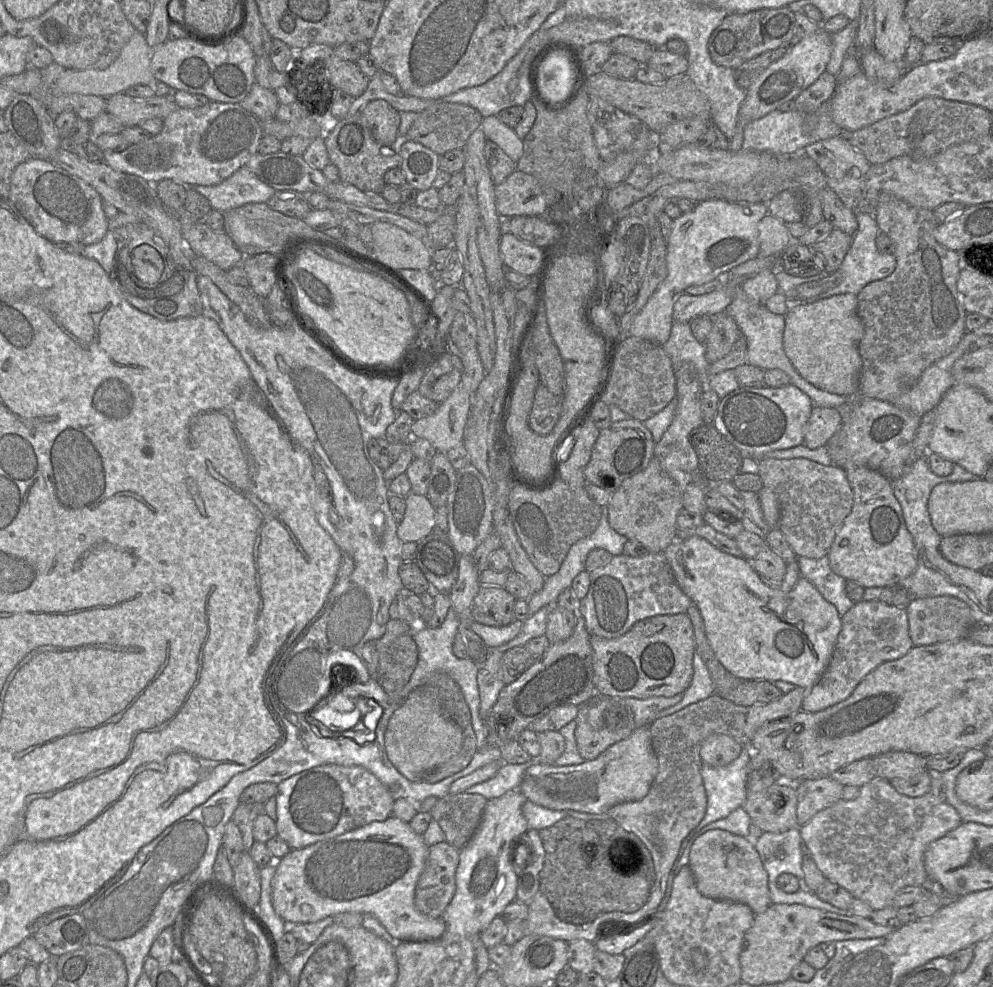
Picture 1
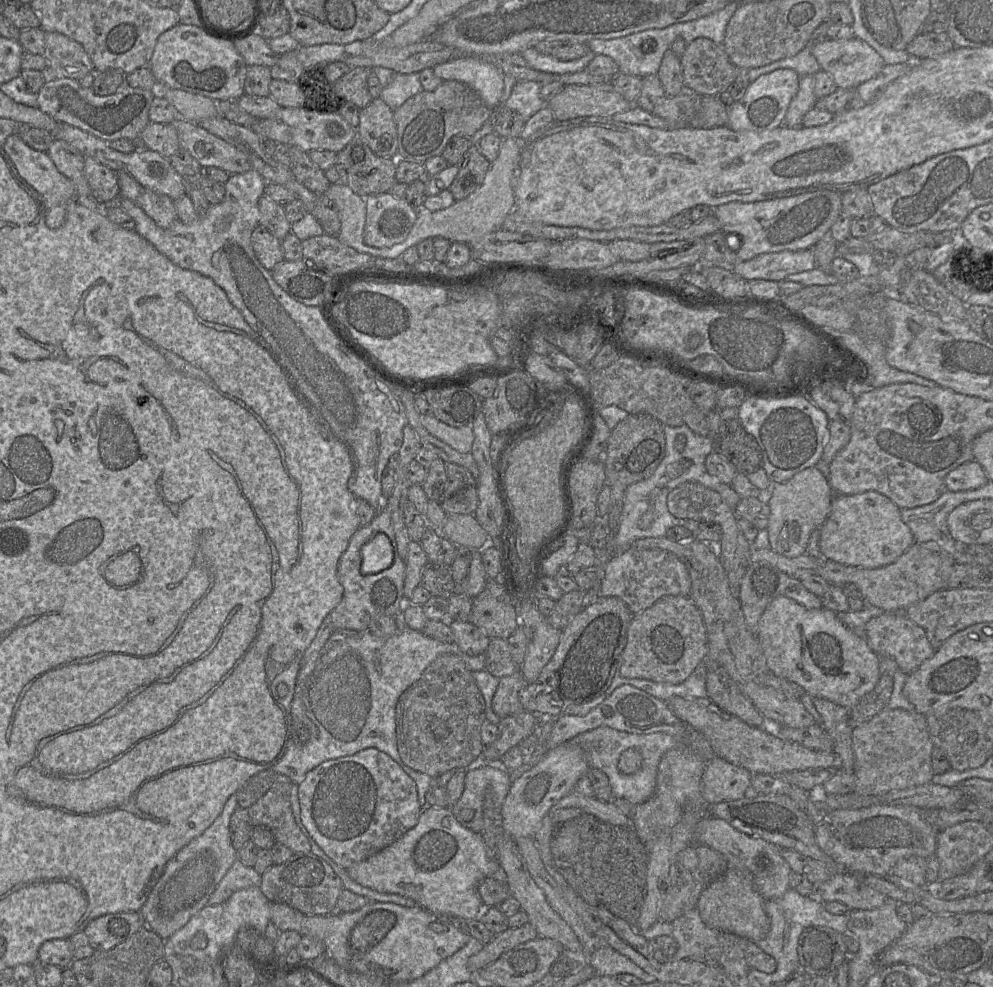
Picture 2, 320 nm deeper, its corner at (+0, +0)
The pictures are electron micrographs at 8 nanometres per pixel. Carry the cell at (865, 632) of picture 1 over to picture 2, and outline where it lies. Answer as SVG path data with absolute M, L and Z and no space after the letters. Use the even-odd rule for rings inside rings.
M884 613L876 616L867 622L865 631L866 642L870 649L879 657L894 659L899 669L908 675L935 653L925 631L903 613Z

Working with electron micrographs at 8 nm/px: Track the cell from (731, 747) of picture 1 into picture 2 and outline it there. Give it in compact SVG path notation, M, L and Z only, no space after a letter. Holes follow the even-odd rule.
M714 756L707 762L702 776L702 796L709 805L739 800L751 785L752 776L746 768Z

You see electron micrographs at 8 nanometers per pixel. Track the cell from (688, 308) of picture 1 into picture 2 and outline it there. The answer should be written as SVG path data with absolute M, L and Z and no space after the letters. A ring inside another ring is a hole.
M812 249L760 254L750 260L739 262L734 272L747 281L764 279L780 282L788 275L809 271L816 267Z

